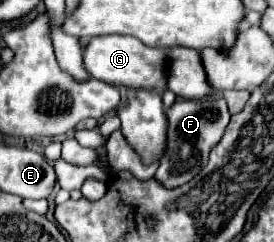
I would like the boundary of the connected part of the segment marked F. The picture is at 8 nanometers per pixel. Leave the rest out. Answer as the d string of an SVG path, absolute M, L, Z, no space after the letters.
M221 96L213 98L199 98L199 100L177 100L167 112L169 128L167 128L167 146L161 156L159 170L155 172L155 178L163 186L181 186L197 176L203 162L209 158L209 150L215 146L215 142L221 140L223 130L229 124L229 110L227 102Z

